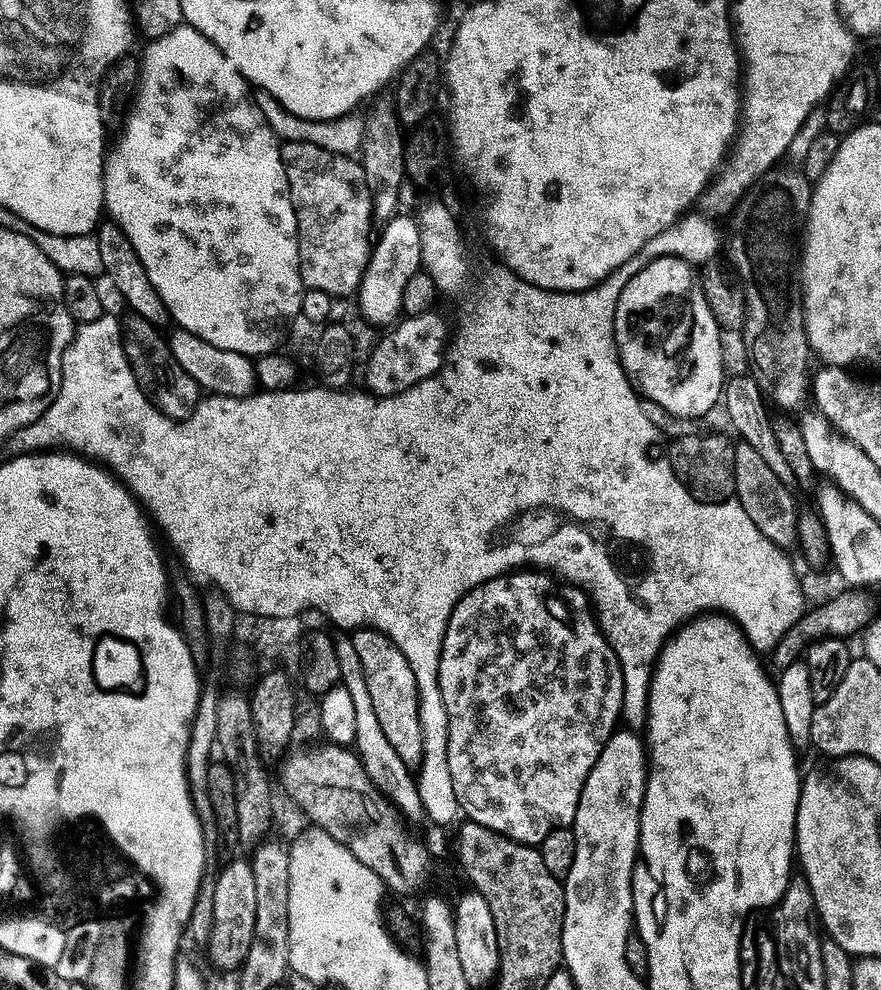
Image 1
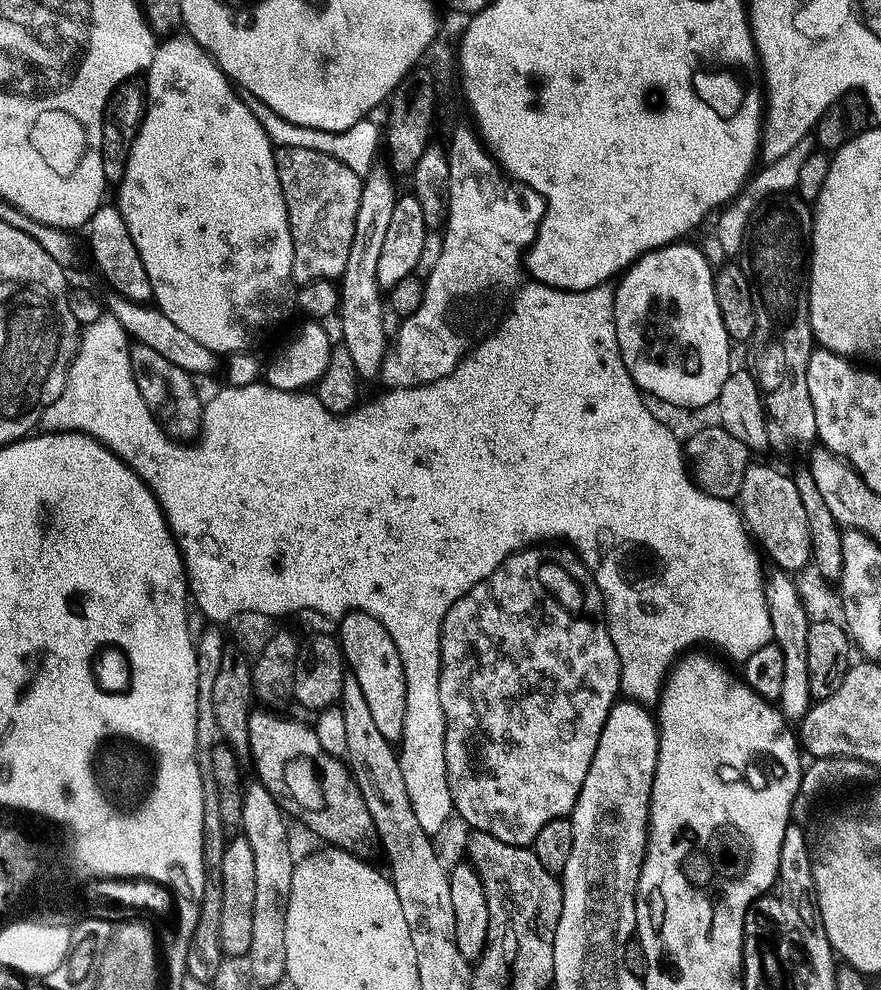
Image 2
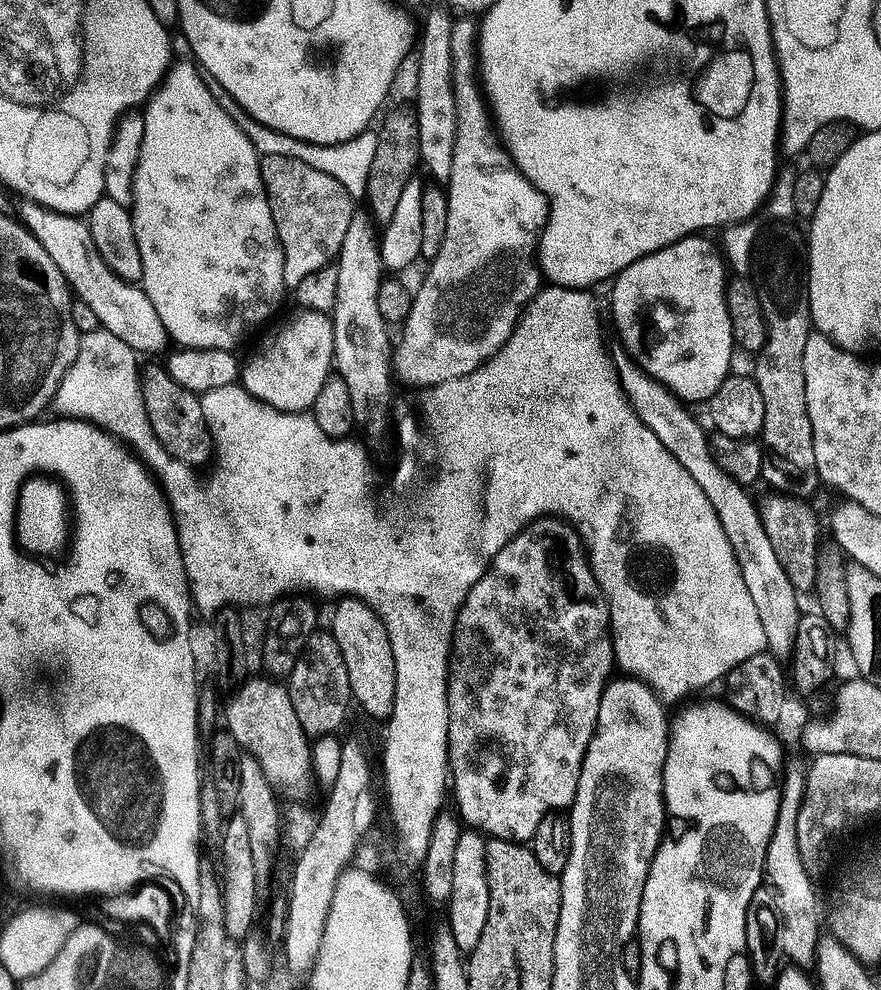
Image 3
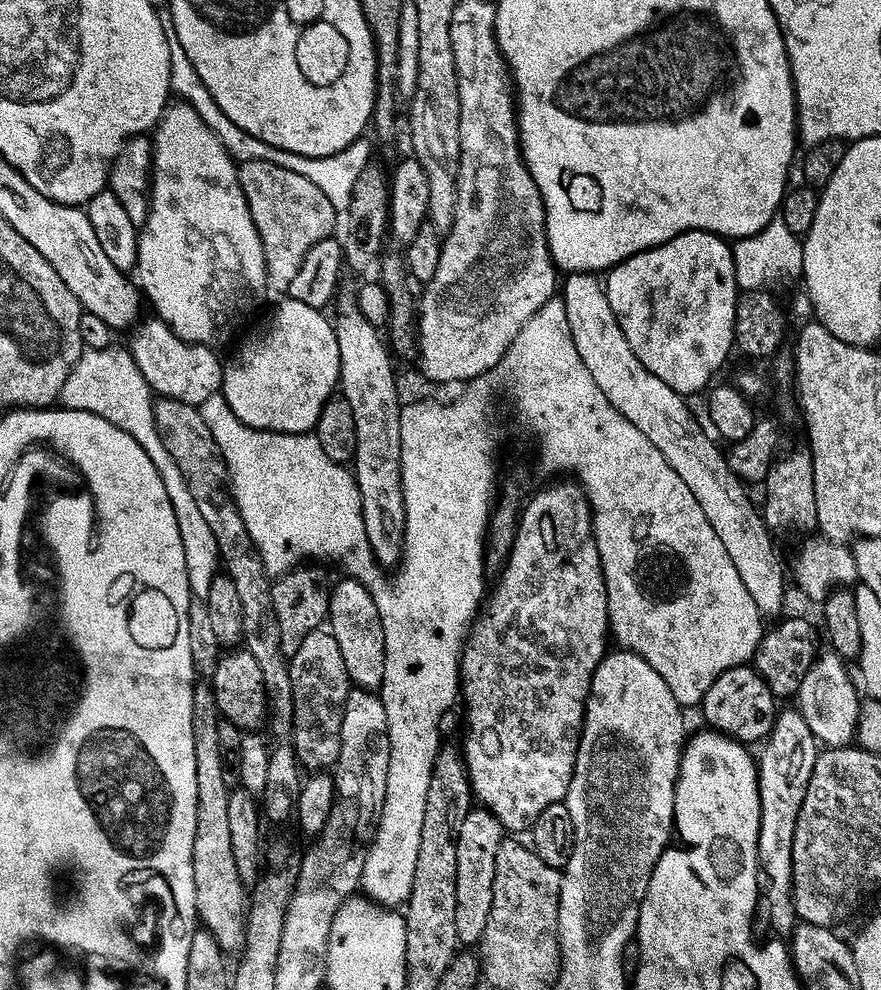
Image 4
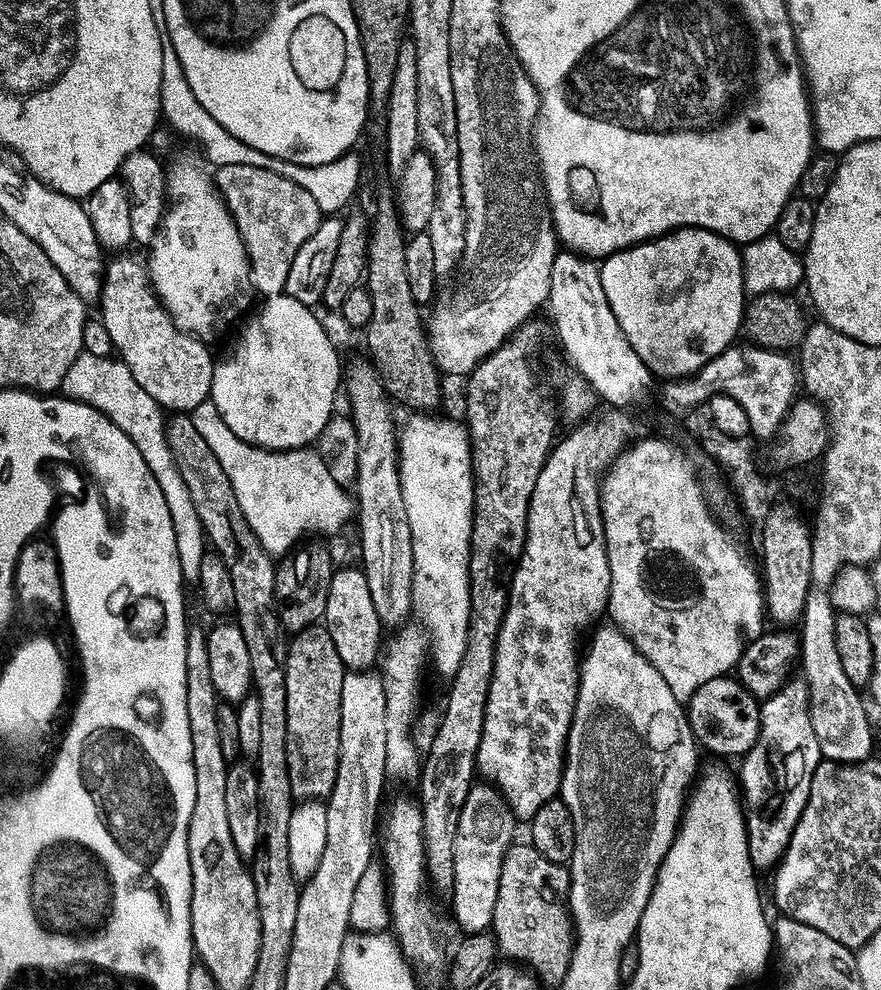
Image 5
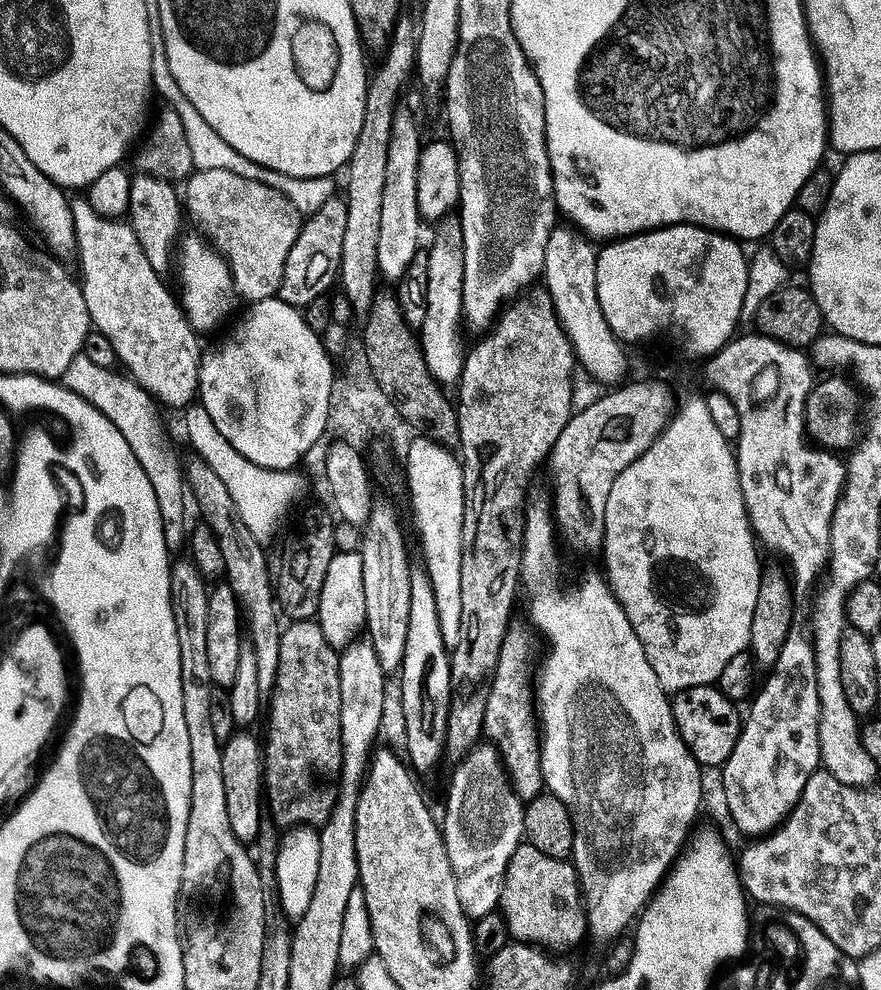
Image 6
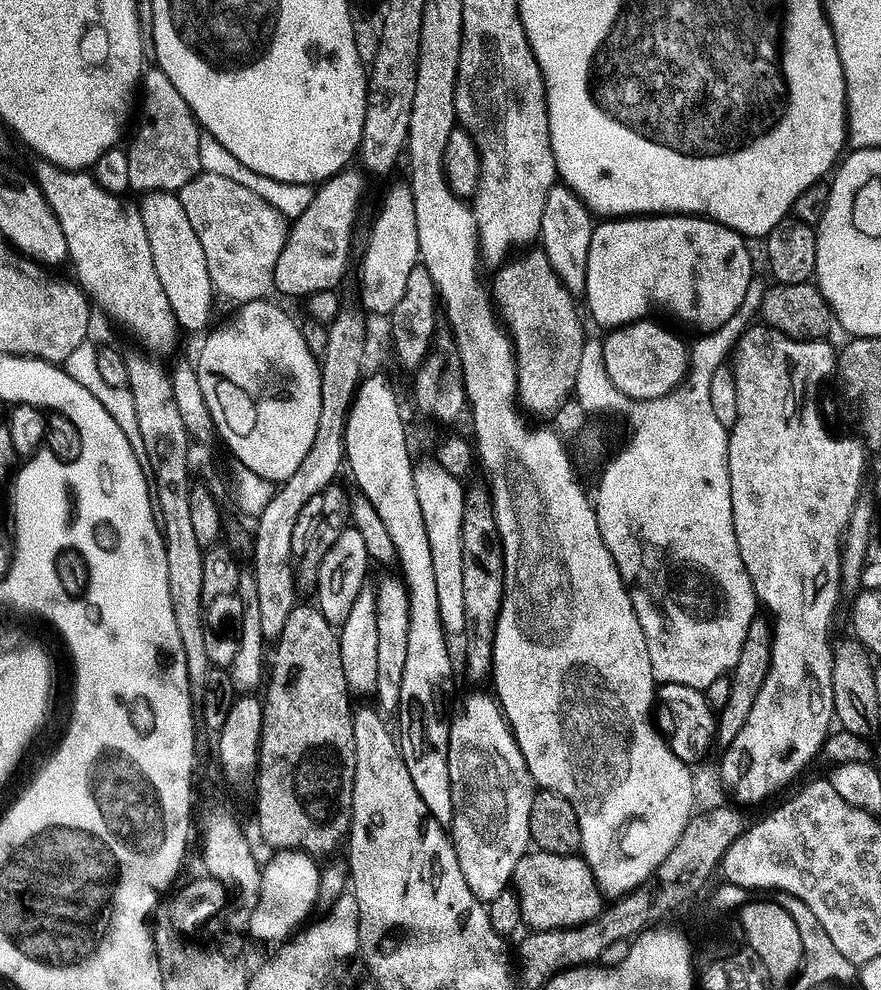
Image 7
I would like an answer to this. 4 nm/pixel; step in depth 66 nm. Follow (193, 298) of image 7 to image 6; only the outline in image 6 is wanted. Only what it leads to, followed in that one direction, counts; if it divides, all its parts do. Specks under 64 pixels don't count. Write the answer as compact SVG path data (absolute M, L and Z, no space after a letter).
M136 174L132 176L130 186L130 206L127 219L138 236L142 249L146 252L154 270L158 273L167 273L168 267L173 267L174 253L181 239L180 227L184 224L186 208L182 203L182 196L176 193L177 185L170 180L163 180L151 174Z

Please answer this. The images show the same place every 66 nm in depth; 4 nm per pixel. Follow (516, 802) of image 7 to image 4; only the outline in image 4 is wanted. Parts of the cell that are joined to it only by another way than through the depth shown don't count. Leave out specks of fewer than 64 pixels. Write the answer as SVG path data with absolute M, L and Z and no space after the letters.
M473 810L462 822L458 834L458 938L461 945L479 945L486 930L486 922L490 918L490 906L494 906L494 866L498 858L498 850L505 839L503 826L498 822L498 818L494 818L489 812Z

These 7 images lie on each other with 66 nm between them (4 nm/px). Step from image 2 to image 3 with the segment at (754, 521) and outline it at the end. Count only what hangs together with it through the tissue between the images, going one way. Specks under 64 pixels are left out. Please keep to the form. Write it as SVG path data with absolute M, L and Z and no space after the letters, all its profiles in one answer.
M772 494L760 504L760 516L766 534L769 535L770 543L773 545L774 554L778 562L786 570L787 578L791 585L802 596L811 595L816 588L817 582L817 558L822 551L820 544L820 524L815 512L805 501L786 494Z

